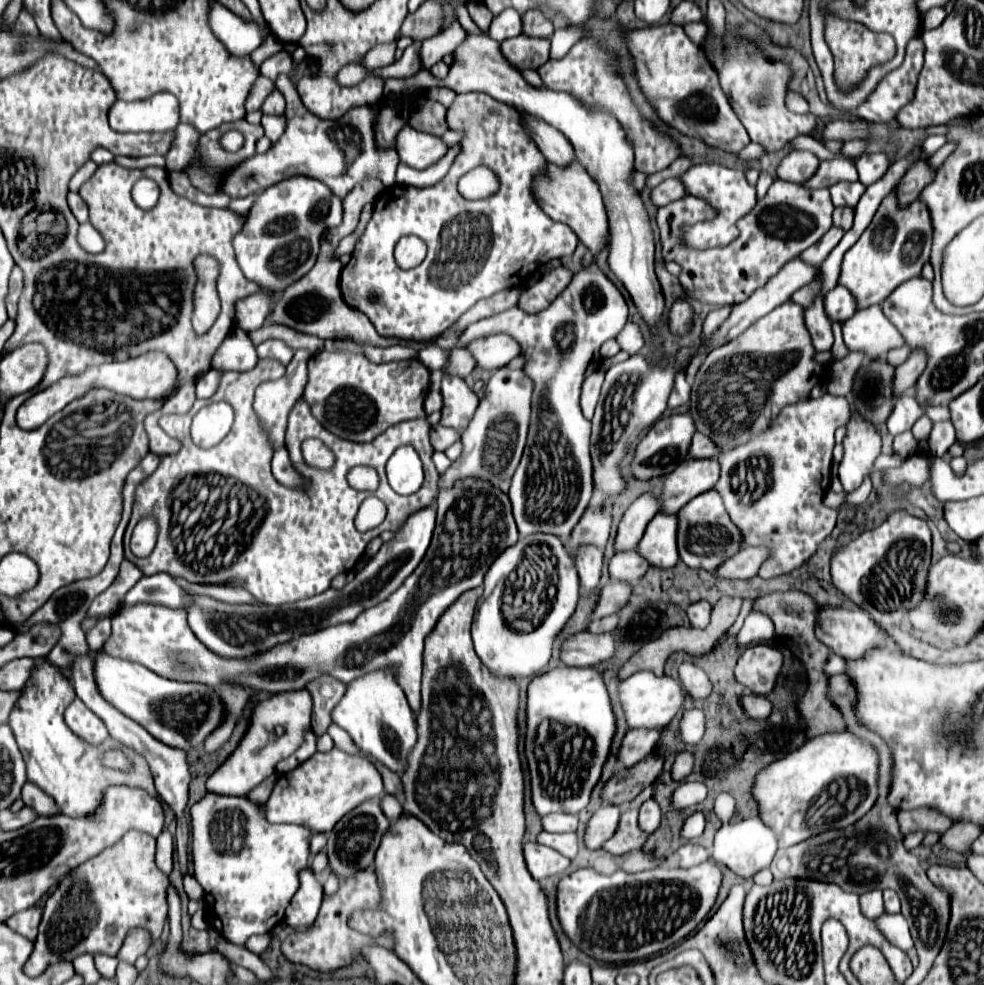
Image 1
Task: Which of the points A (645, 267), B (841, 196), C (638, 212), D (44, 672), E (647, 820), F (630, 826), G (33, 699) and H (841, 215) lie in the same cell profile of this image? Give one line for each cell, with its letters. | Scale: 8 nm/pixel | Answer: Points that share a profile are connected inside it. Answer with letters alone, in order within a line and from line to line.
A C
B
D G
E
F
H

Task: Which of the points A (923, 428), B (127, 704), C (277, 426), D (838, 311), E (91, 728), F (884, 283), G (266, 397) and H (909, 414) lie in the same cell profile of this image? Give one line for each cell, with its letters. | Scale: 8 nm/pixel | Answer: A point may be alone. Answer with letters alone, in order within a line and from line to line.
A
B
C G
D
E
F
H

